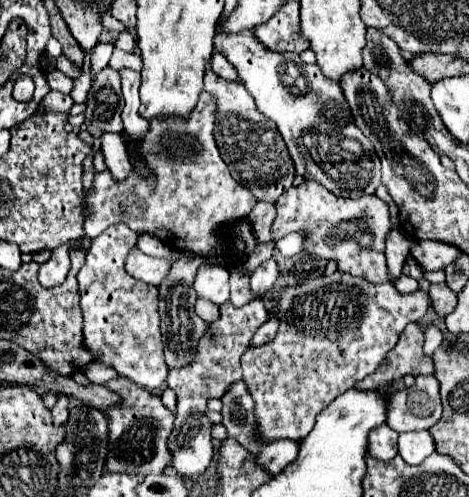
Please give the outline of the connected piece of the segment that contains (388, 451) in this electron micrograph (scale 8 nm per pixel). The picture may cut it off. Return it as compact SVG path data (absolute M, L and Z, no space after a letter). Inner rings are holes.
M387 424L377 426L369 434L369 454L377 460L391 460L397 456L397 438L399 434L391 430Z

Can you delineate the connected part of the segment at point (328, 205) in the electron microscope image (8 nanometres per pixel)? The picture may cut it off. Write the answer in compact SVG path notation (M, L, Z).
M303 182L297 188L285 190L277 200L277 216L271 226L273 240L283 238L291 232L303 232L303 250L337 262L337 270L367 278L367 282L387 282L385 264L385 238L391 232L389 206L373 196L363 196L357 200L339 198L327 192L319 182Z

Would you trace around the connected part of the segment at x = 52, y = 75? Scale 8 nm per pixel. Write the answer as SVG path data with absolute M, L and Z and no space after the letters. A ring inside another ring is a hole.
M47 70L47 72L45 72L45 78L47 78L47 82L49 82L49 86L51 86L53 90L59 90L59 92L69 94L71 88L73 88L73 80L67 78L65 74L61 74L59 70Z

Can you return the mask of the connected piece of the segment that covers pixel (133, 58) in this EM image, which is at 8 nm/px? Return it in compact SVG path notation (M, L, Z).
M115 48L109 66L111 66L113 70L123 70L123 68L141 70L141 58L139 58L139 54L129 54L129 52L123 52L123 50Z

